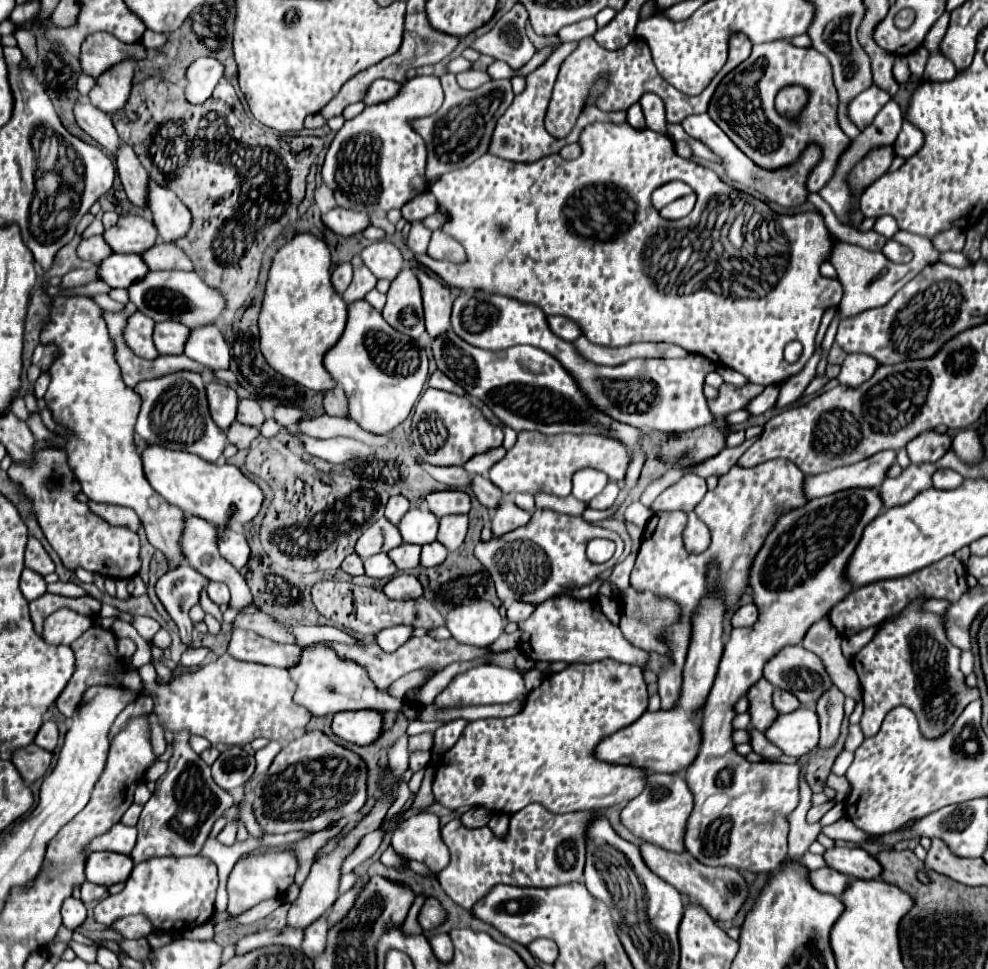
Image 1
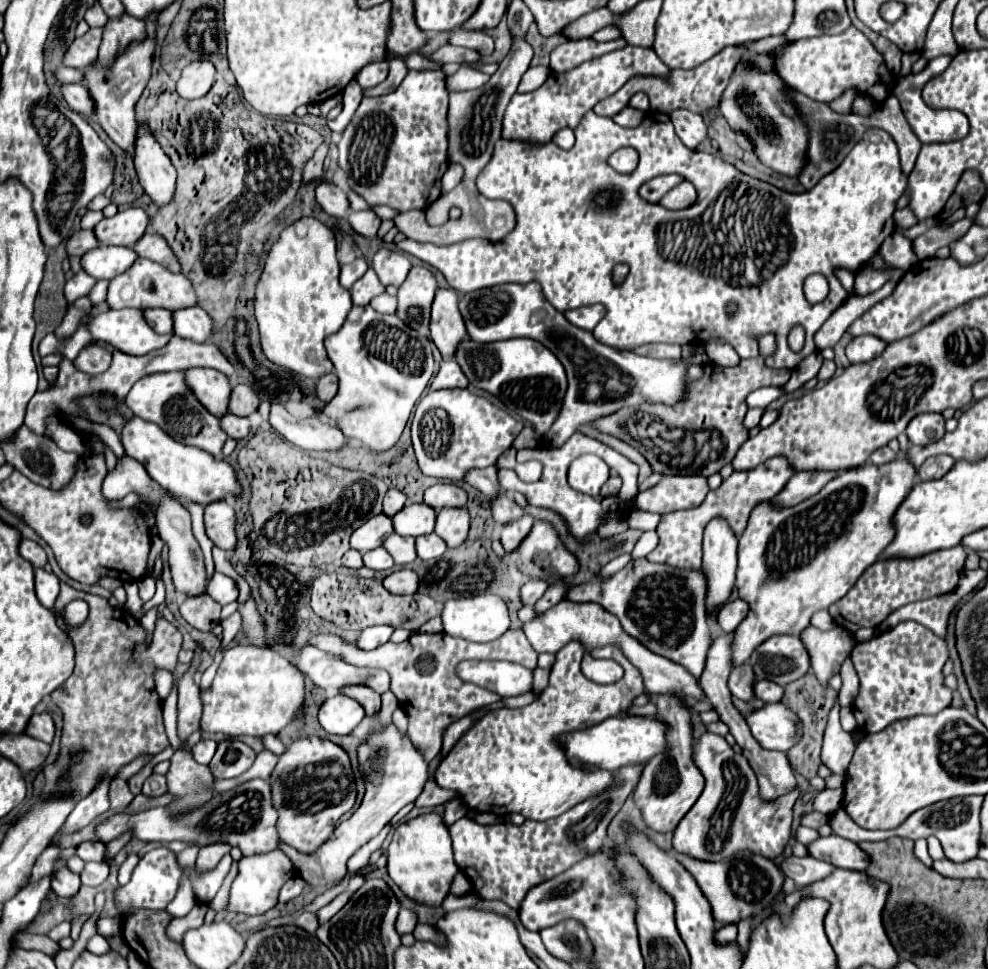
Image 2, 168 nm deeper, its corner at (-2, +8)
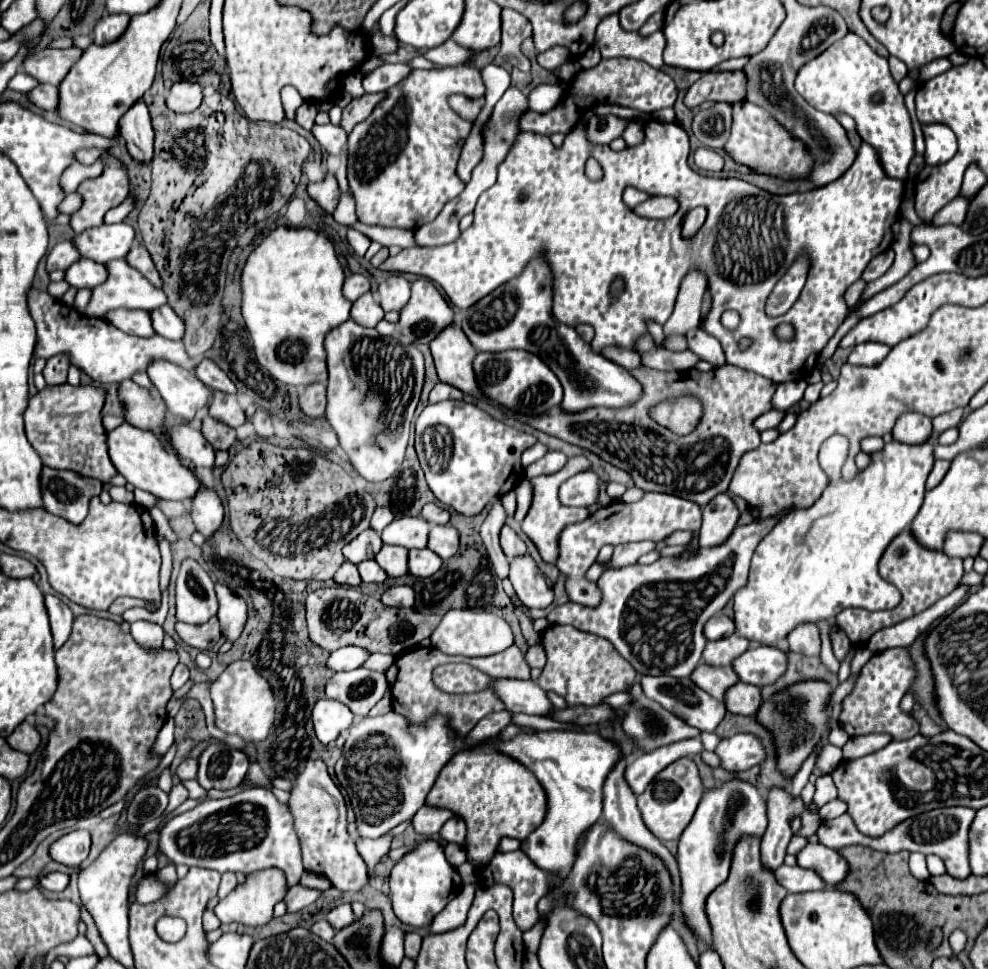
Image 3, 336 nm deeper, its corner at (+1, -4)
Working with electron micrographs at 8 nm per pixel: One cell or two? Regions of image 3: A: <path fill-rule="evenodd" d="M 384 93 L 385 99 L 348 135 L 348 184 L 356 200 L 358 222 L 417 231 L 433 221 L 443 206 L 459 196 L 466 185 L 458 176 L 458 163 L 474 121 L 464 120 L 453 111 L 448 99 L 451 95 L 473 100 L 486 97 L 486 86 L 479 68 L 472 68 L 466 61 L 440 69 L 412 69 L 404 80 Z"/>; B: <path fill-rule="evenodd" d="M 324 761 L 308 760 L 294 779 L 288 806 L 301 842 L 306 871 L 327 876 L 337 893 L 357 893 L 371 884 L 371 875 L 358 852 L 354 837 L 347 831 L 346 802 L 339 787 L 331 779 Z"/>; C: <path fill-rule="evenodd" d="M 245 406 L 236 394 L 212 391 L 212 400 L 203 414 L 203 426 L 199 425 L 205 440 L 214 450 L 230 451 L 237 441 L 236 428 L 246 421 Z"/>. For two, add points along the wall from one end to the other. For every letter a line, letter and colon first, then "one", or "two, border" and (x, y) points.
A: one
B: one
C: two, border (206, 412), (208, 415), (234, 429)

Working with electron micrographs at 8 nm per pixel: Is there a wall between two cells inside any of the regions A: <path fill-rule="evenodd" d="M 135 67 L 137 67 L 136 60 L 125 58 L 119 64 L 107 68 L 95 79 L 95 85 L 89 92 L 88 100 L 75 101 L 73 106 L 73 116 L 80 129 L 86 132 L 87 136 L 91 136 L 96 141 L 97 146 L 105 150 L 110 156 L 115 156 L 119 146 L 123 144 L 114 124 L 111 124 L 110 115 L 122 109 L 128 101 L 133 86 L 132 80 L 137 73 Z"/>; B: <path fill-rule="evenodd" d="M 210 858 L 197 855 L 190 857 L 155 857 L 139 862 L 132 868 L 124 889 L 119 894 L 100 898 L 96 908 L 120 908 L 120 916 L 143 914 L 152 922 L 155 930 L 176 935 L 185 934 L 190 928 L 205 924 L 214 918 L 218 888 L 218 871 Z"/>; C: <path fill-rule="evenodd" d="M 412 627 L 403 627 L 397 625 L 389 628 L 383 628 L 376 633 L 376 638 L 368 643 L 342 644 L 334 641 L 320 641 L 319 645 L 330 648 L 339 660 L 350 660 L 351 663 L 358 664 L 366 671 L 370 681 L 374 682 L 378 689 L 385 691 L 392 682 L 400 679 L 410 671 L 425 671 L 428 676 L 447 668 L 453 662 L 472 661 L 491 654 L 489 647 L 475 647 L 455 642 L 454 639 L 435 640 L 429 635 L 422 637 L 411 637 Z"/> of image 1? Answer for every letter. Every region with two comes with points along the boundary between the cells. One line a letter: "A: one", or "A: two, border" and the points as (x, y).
A: two, border (88, 99), (93, 105), (109, 115)
B: one
C: two, border (410, 636), (391, 652), (382, 650), (374, 640)

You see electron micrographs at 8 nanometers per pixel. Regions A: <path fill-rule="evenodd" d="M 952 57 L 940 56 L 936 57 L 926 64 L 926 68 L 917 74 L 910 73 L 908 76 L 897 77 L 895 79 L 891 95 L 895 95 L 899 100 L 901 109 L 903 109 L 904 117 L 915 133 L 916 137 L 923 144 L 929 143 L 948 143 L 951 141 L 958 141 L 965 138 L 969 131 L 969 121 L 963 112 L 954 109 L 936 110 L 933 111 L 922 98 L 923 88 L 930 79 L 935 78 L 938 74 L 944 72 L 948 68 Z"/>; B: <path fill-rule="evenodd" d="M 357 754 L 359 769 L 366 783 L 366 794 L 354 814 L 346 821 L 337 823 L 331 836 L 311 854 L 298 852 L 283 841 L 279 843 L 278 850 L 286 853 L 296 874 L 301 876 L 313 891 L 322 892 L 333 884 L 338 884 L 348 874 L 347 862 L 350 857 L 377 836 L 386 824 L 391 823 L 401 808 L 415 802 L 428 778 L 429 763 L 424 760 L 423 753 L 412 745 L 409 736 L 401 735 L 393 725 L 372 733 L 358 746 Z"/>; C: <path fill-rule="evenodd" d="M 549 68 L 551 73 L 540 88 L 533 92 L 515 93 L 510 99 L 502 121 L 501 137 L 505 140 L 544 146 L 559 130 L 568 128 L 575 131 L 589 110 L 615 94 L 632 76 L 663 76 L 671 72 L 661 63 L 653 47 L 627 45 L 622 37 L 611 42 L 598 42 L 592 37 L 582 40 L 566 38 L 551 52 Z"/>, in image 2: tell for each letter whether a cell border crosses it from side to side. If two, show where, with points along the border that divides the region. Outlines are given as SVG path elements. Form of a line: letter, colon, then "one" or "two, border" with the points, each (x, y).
A: one
B: one
C: two, border (626, 45), (620, 49), (613, 49), (583, 61), (568, 71), (551, 71)

